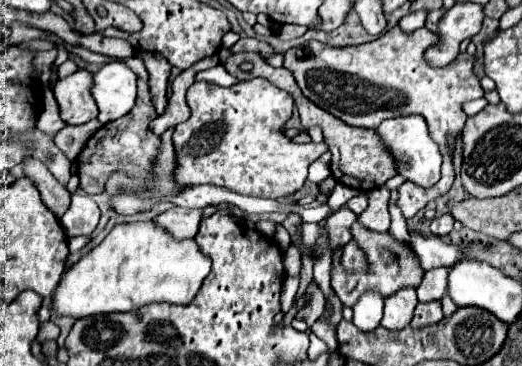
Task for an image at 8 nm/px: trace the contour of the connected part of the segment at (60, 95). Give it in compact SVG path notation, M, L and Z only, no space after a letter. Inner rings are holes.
M77 70L75 74L59 80L53 88L55 100L59 104L61 120L69 126L85 124L97 118L95 100L91 100L91 72Z

